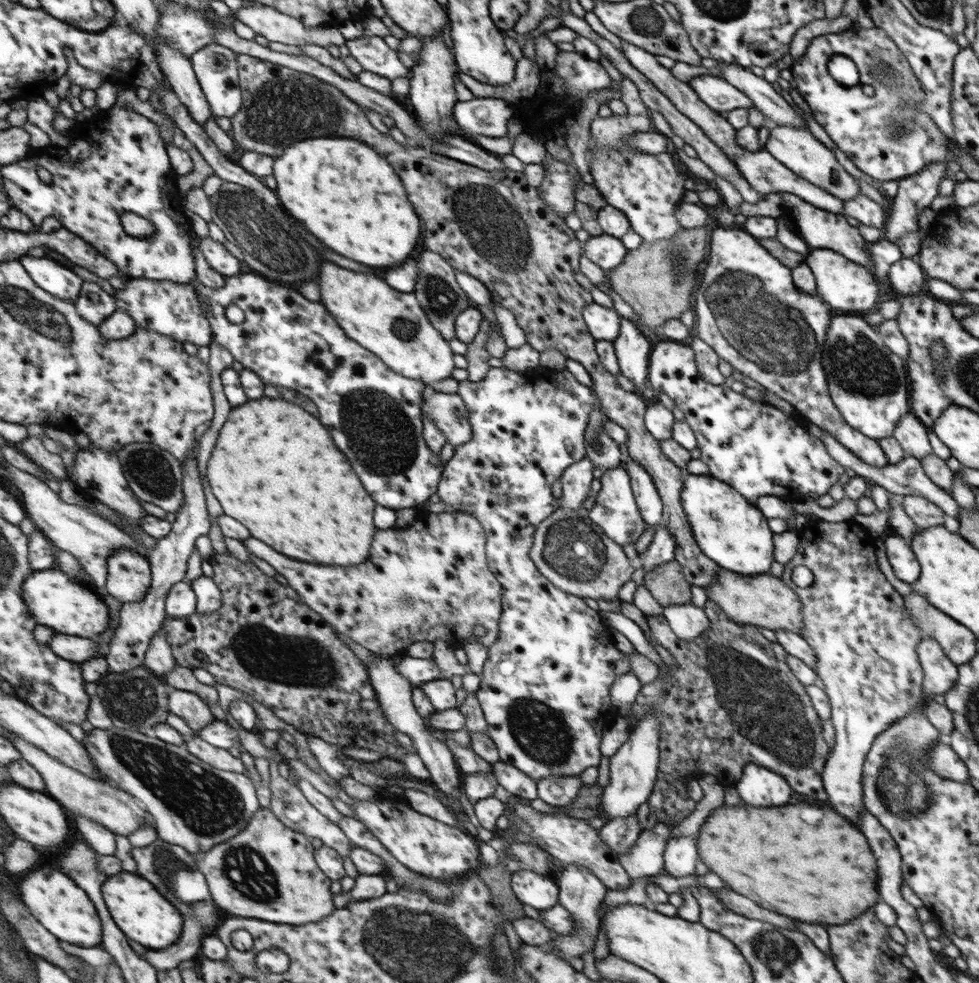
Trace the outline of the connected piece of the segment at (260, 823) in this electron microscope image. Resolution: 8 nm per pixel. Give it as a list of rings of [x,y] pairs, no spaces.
[[[264,807],[256,813],[248,828],[234,839],[220,843],[212,851],[202,851],[197,858],[197,869],[207,876],[213,899],[219,909],[246,918],[305,925],[320,922],[338,911],[334,904],[335,894],[332,892],[333,880],[319,865],[316,850],[307,834],[290,828],[272,809]]]

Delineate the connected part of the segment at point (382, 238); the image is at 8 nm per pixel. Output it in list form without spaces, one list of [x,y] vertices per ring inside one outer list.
[[[316,138],[294,144],[276,162],[276,176],[280,180],[278,195],[284,206],[342,256],[366,266],[398,266],[414,252],[420,238],[418,214],[408,202],[400,176],[364,142],[350,138]]]

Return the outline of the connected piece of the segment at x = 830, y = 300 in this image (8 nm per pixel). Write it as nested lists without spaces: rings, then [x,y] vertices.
[[[827,248],[813,249],[806,256],[806,264],[816,276],[815,291],[825,303],[834,310],[846,310],[847,314],[867,314],[872,312],[880,302],[880,290],[878,280],[863,268],[863,265],[848,260],[839,252]]]

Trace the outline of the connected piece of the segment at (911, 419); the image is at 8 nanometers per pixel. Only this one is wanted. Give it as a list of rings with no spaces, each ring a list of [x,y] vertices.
[[[909,413],[900,420],[898,427],[895,428],[894,437],[904,449],[906,456],[912,456],[920,461],[934,454],[930,434],[931,429],[913,413]]]

